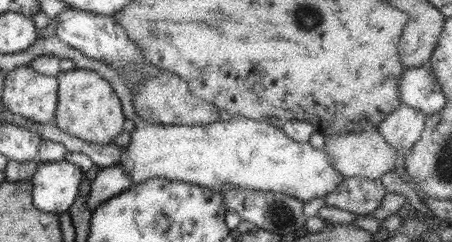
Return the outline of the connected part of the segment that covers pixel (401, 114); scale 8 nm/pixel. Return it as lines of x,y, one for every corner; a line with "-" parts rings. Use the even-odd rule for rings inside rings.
401,104
377,128
383,139
404,157
421,139
425,119
425,114
421,114
419,109

